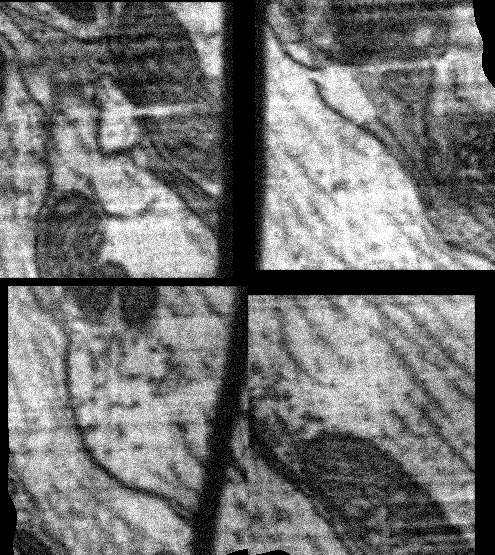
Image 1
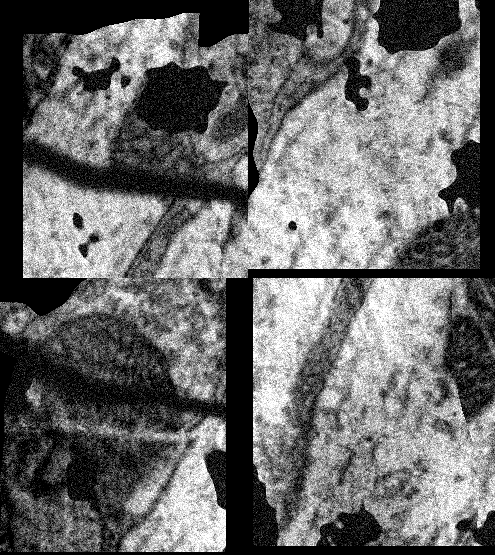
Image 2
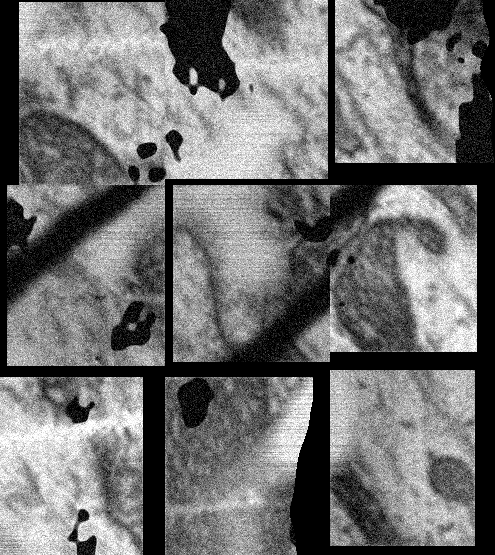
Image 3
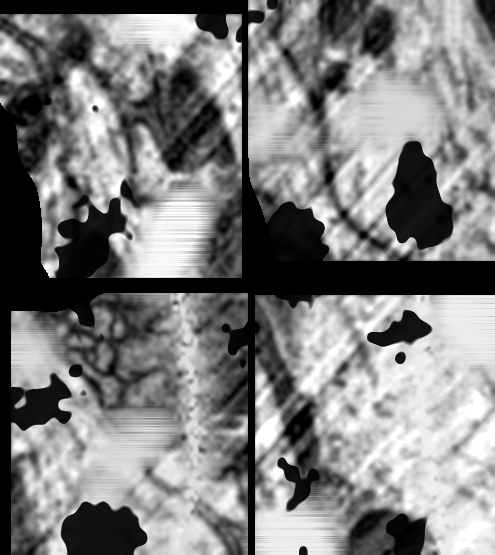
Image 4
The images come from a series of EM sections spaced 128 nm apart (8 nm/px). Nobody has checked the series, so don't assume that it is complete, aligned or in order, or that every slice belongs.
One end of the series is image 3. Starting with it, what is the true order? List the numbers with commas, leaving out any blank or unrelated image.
3, 2, 1, 4

